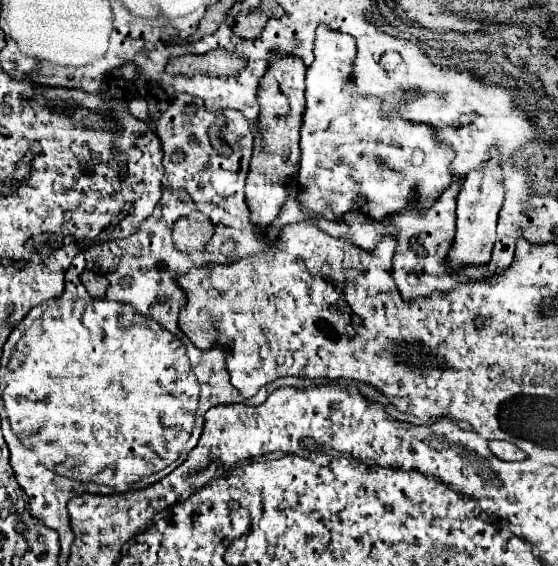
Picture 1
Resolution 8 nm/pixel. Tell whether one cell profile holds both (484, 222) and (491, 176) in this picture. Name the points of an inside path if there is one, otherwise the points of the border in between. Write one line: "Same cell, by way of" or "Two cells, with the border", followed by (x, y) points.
Same cell, by way of (490, 199)

